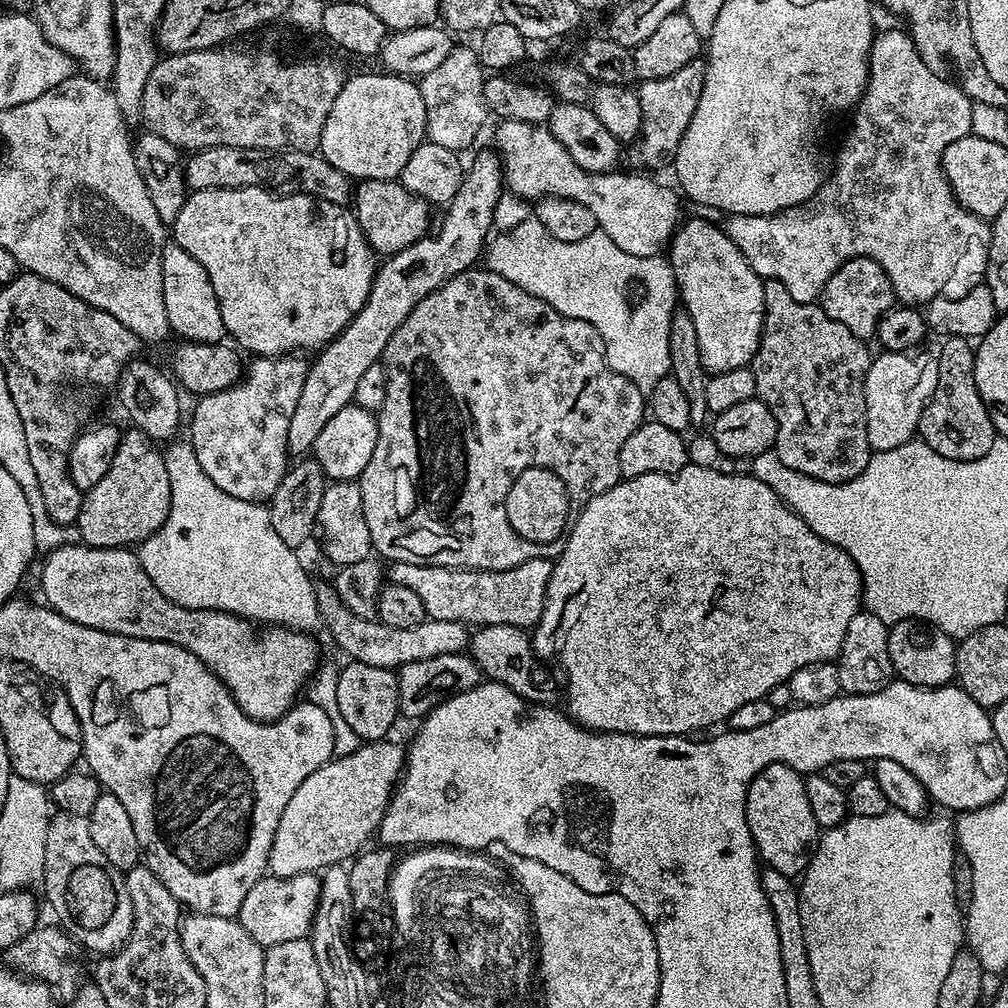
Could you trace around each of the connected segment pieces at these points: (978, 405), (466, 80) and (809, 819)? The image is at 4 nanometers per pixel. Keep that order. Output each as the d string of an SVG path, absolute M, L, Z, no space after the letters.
M950 336L943 341L940 352L935 353L938 366L938 382L928 405L920 415L919 439L930 450L951 460L977 460L994 446L998 433L992 413L978 394L974 382L974 362L976 353L973 345L965 337Z
M453 47L446 58L442 58L442 66L430 70L419 81L422 102L426 106L427 139L438 146L446 146L453 150L468 148L476 140L476 135L484 128L484 119L489 119L488 105L484 103L485 69L475 47Z
M771 764L763 768L748 787L746 818L759 859L783 876L799 877L816 853L822 835L814 810L810 810L805 777L788 764Z

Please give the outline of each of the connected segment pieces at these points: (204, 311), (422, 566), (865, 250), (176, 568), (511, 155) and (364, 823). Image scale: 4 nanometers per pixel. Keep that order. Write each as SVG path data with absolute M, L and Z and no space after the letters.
M174 242L165 243L162 250L162 294L166 304L166 318L168 319L168 327L173 333L180 335L179 339L184 342L194 344L219 344L225 339L226 333L224 323L222 322L222 314L218 306L218 298L214 294L214 286L210 282L210 274L206 274L206 270L202 266L202 262L198 262L198 258L194 258Z
M539 556L521 564L497 567L497 572L488 568L439 568L436 562L408 562L396 564L388 572L387 579L393 584L405 584L422 598L425 613L433 620L449 620L465 626L486 624L513 624L528 630L540 619L540 607L544 605L544 590L552 573L553 561Z
M892 28L889 32L877 31L872 38L872 49L868 52L868 79L864 85L864 93L860 95L860 100L856 103L854 111L851 113L852 125L848 128L848 133L844 136L844 141L840 144L840 153L836 156L836 169L830 172L824 183L812 197L807 206L797 206L786 208L783 212L773 212L771 215L760 215L758 213L735 213L727 217L728 221L723 221L724 232L742 250L746 262L764 280L777 280L786 286L786 290L794 297L799 297L800 279L804 272L824 272L831 274L837 272L847 260L853 260L856 256L869 256L874 262L882 266L882 270L890 278L895 299L904 306L924 306L929 300L941 295L948 284L948 279L956 272L955 295L966 294L984 279L986 262L988 261L988 243L992 233L989 221L983 220L971 207L965 206L952 191L944 176L944 151L950 142L958 142L958 138L969 135L972 132L972 105L974 101L967 96L960 88L959 83L943 80L926 61L920 57L920 52L916 49L917 41L913 39L907 31L899 32Z
M191 443L172 444L168 448L168 452L163 453L164 465L168 471L170 478L170 490L172 491L172 505L168 507L168 516L164 519L164 524L153 532L147 540L143 541L138 548L138 563L144 573L150 578L150 582L156 588L157 593L161 597L164 596L174 603L180 604L181 609L185 608L215 608L221 612L230 612L233 616L241 618L253 618L252 616L261 616L264 620L272 620L276 626L304 626L307 620L317 619L318 609L316 607L316 593L313 585L308 585L306 570L301 567L297 553L290 546L286 546L286 542L282 542L282 538L278 538L274 526L270 526L270 518L268 517L267 507L263 503L254 500L243 500L242 498L234 498L230 494L226 494L226 490L220 490L214 484L206 473L202 470L202 466L198 462L198 458L194 454Z
M516 122L509 128L512 128L508 132L512 141L508 144L508 153L502 156L502 176L507 191L509 188L514 195L529 202L547 194L575 200L587 211L588 208L592 211L593 218L600 223L597 224L599 231L605 232L618 247L635 256L659 253L659 248L663 244L665 247L675 236L682 223L681 193L675 187L667 188L648 176L621 170L593 178L572 161L562 142L555 140L547 127Z
M392 739L364 742L359 745L361 748L356 748L345 756L337 755L313 769L294 789L291 798L284 803L284 809L272 839L272 851L268 853L268 868L271 875L283 878L296 876L299 872L331 868L333 864L355 857L362 846L369 843L368 835L379 829L380 820L384 817L388 801L392 798L406 763L405 745L402 746Z

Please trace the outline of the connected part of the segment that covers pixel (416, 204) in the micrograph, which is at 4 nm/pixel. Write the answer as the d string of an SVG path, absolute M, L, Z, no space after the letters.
M399 179L395 180L362 180L354 188L354 215L364 231L368 245L373 253L387 258L401 252L415 240L420 240L429 231L428 211L430 205L421 196L407 192Z

